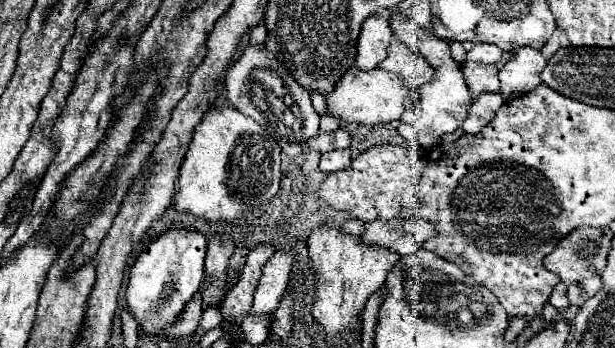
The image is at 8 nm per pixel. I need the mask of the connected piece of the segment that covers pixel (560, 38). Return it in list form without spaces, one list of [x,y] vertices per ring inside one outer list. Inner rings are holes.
[[[555,29],[555,33],[551,35],[551,39],[545,43],[545,47],[541,49],[541,53],[545,55],[545,57],[551,57],[557,49],[561,49],[561,47],[567,47],[569,45],[569,41],[567,41],[567,35],[563,33],[563,29]]]

